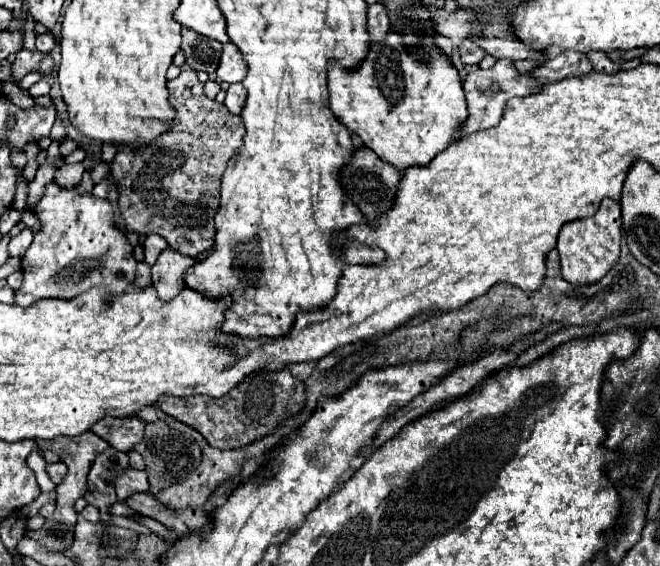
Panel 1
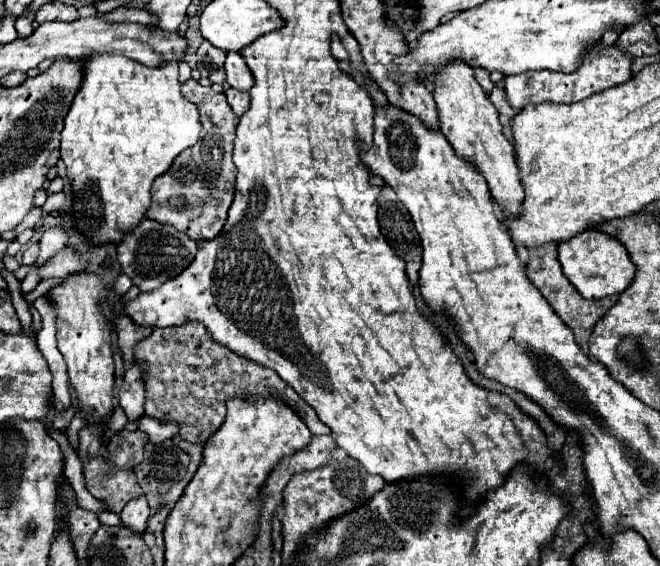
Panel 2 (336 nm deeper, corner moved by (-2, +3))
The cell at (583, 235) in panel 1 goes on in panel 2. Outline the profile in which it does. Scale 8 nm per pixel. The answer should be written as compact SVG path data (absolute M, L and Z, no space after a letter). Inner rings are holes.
M585 230L577 234L577 244L575 236L559 244L559 262L563 266L563 274L567 280L581 292L583 298L587 300L599 300L605 296L621 294L623 290L629 288L635 276L635 264L631 262L627 250L619 240L613 236L607 236L599 230Z

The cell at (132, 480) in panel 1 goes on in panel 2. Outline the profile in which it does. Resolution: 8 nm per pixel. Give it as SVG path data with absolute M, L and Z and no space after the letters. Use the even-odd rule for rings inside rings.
M145 496L131 500L123 512L121 512L121 522L125 528L129 528L135 534L143 534L147 528L147 518L149 518L149 506Z

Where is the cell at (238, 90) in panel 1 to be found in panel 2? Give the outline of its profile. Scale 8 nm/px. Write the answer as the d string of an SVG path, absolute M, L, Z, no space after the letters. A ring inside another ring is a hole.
M229 88L229 90L225 92L225 96L227 96L227 102L229 102L231 110L233 110L237 116L241 116L243 112L247 112L247 108L249 108L249 94L247 94L247 92L239 92L239 90L235 90L235 88Z

